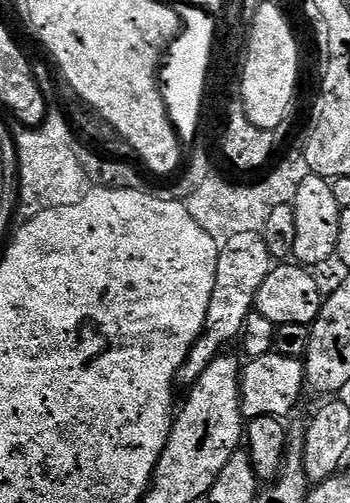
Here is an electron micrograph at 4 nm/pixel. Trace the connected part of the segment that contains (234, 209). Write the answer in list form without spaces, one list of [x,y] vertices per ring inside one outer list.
[[[300,151],[293,152],[286,160],[278,159],[272,165],[273,173],[262,184],[232,184],[217,174],[211,174],[199,190],[188,193],[184,201],[185,209],[211,234],[211,238],[224,242],[235,238],[235,234],[261,232],[275,206],[291,202],[303,183],[303,178],[310,176],[307,158]]]

